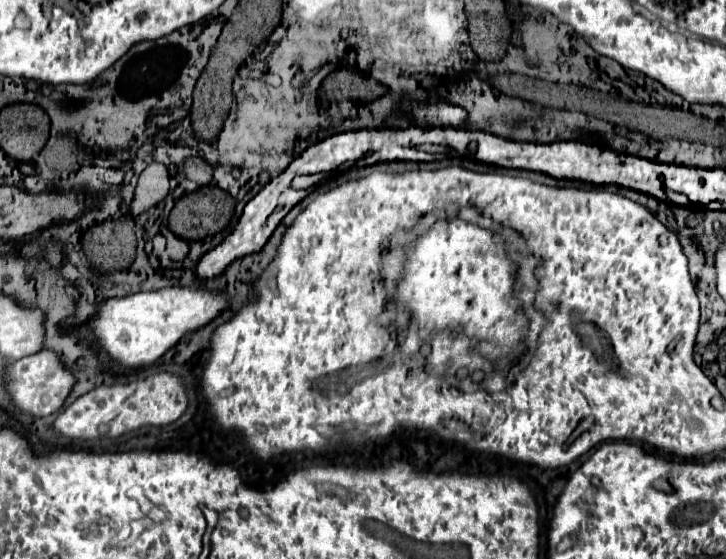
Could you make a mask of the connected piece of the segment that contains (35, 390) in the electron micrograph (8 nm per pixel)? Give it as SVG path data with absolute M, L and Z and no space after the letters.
M43 350L33 356L25 356L25 358L17 360L13 366L9 366L5 372L5 386L7 386L7 392L11 394L13 402L21 410L25 410L33 416L49 416L49 414L57 412L63 406L63 402L67 400L67 396L71 394L75 384L77 384L77 378L75 378L73 370L63 364L61 354L55 354L55 350Z

